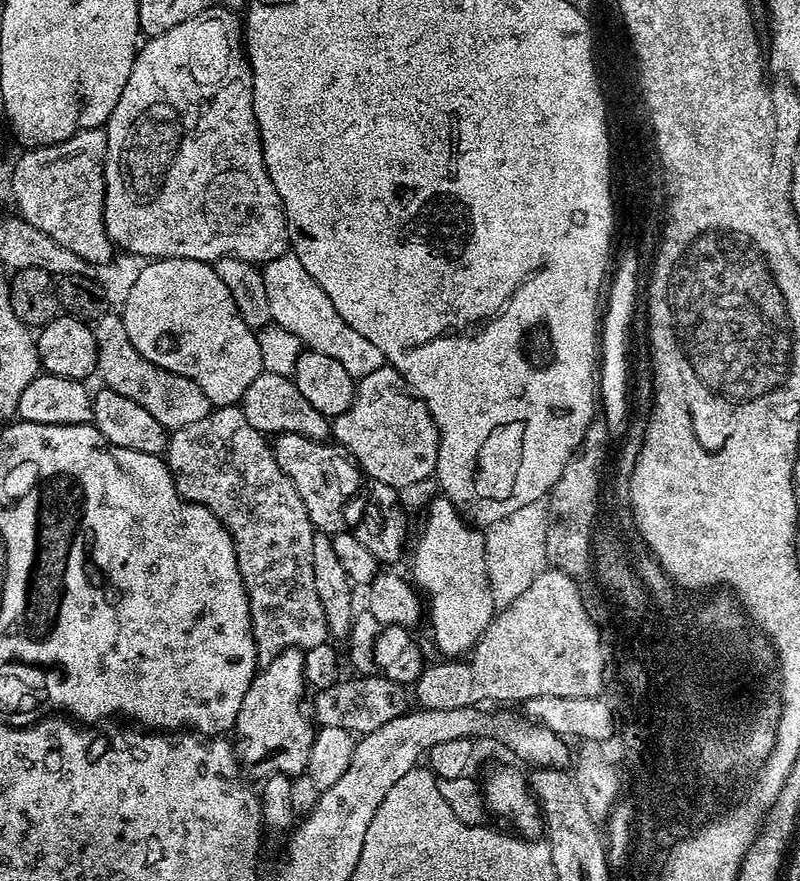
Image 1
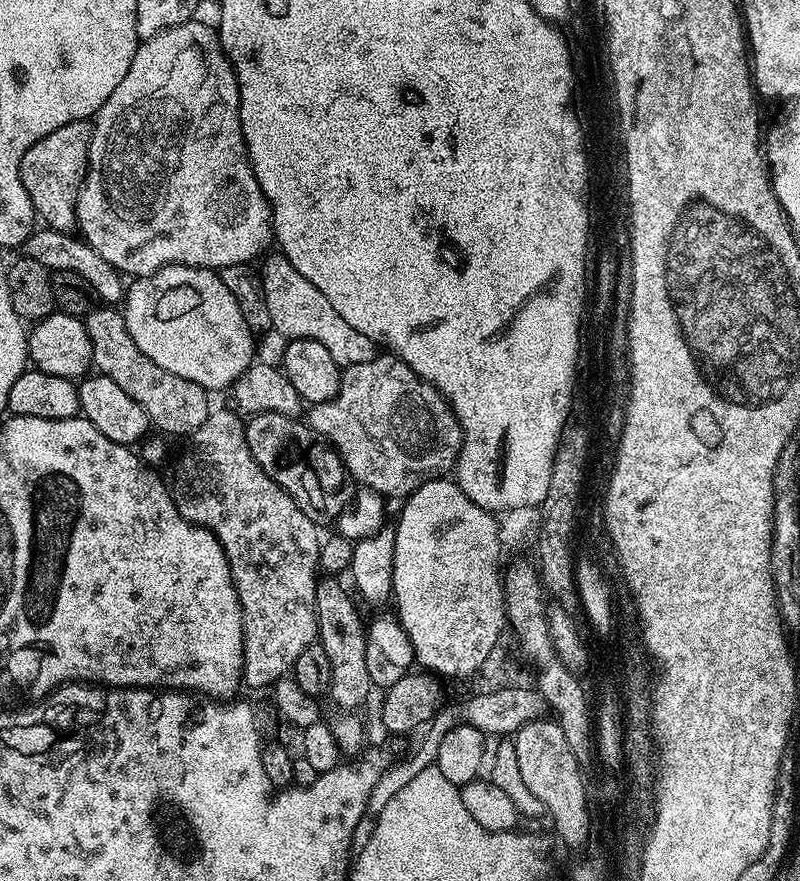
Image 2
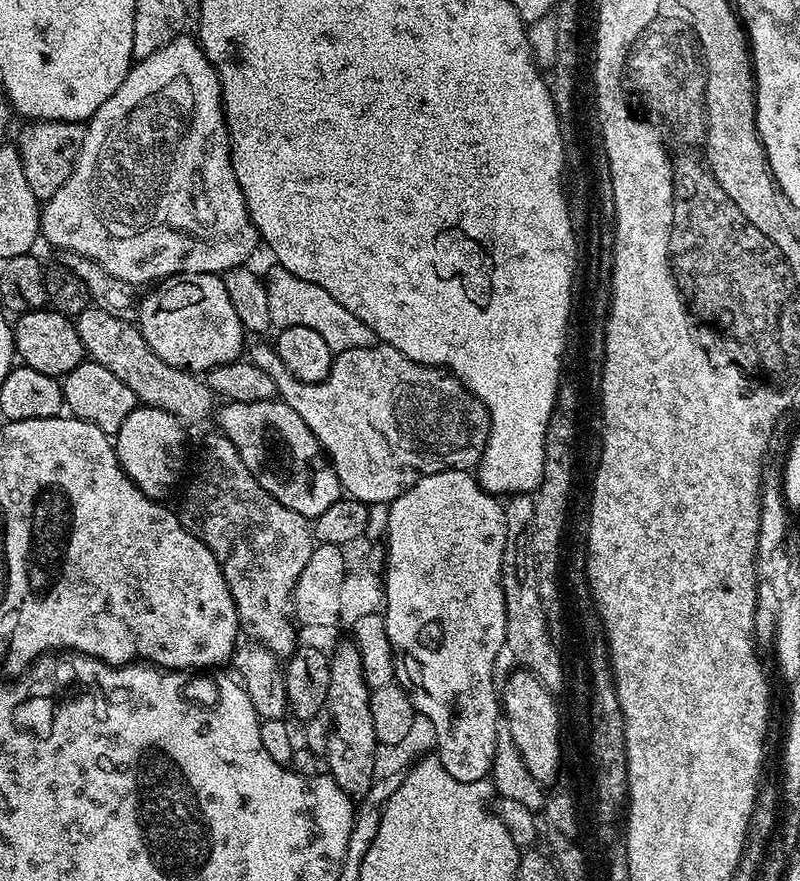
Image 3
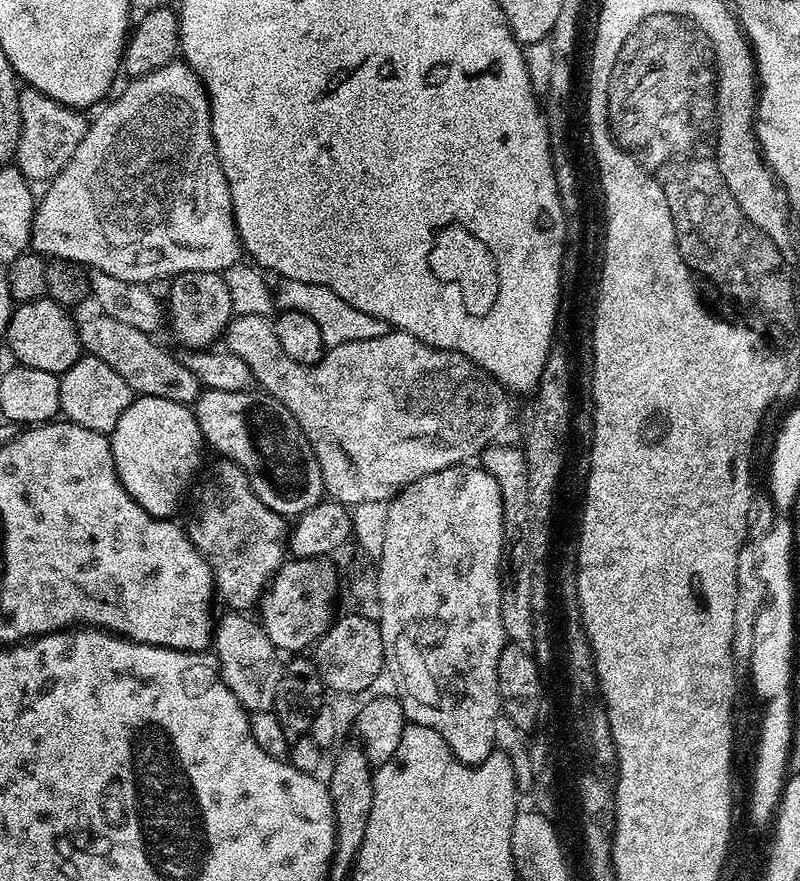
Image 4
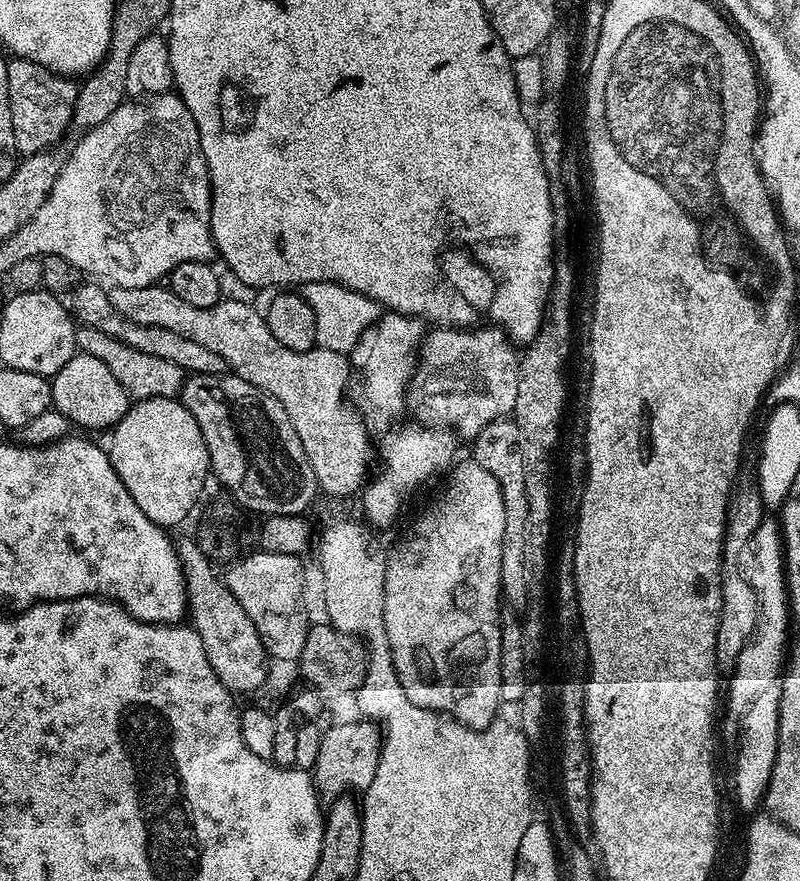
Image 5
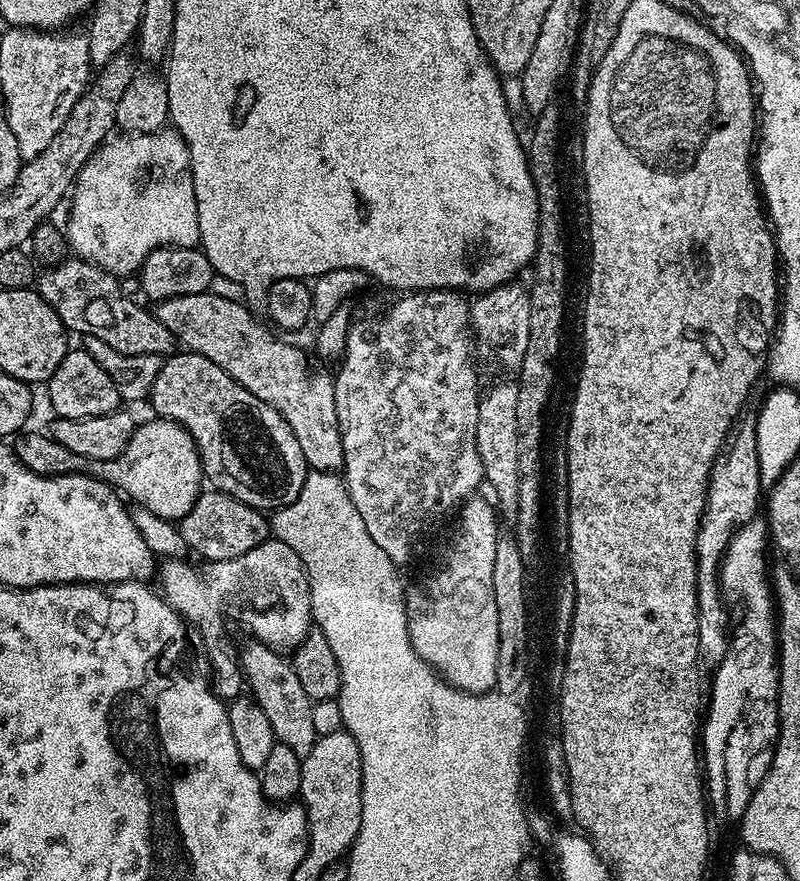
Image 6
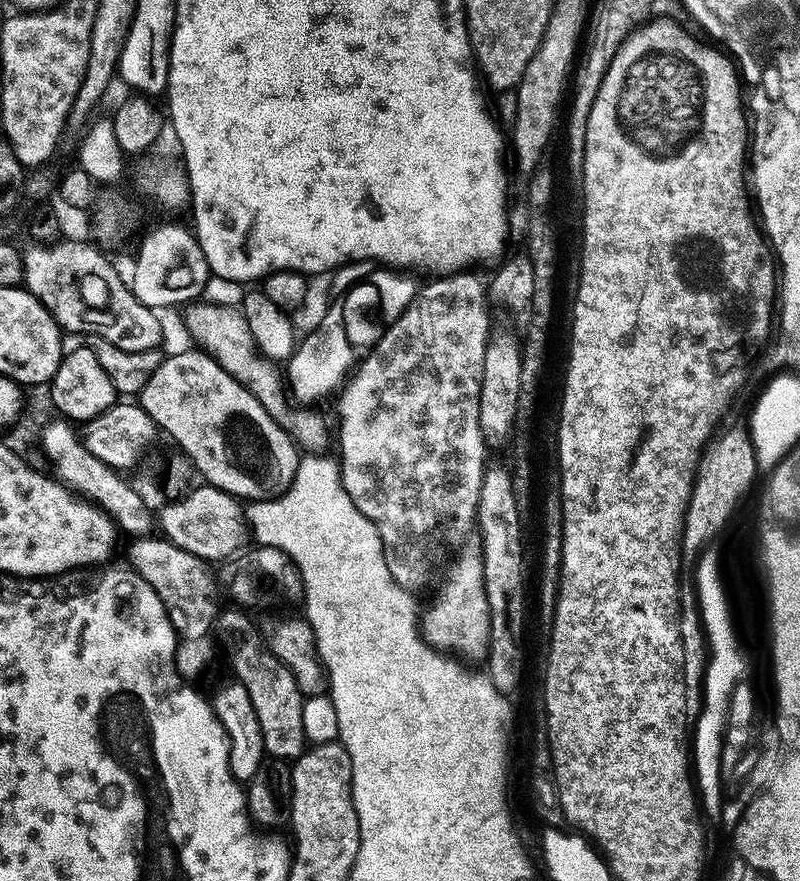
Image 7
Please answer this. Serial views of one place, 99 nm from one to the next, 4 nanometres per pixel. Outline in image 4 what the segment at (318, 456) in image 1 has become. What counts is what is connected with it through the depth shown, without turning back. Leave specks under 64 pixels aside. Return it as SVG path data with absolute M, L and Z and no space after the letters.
M205 388L196 399L194 413L203 443L242 468L254 494L270 510L285 518L295 518L325 499L322 470L306 434L294 422L294 414L273 396L256 390L223 392Z

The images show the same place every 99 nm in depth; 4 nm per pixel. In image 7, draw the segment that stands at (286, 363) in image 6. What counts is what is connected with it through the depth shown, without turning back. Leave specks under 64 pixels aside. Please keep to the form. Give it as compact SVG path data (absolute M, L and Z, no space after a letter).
M193 302L182 313L193 341L208 355L213 356L222 370L226 370L238 383L246 386L246 390L250 390L250 394L254 394L254 398L262 402L266 414L278 421L301 449L312 454L327 449L324 447L328 444L328 428L324 425L323 418L308 406L298 406L294 410L288 408L290 402L286 397L285 377L281 369L280 372L276 369L279 367L273 361L258 353L258 346L250 334L250 326L239 307L227 308L207 302Z

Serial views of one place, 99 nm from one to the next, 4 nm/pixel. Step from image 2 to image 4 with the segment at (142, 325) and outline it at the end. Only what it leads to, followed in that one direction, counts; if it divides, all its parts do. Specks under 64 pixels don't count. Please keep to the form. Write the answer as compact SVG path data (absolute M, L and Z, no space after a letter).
M184 272L171 281L172 289L166 296L166 320L172 324L176 340L188 350L208 350L228 331L228 323L234 319L230 290L219 272Z

